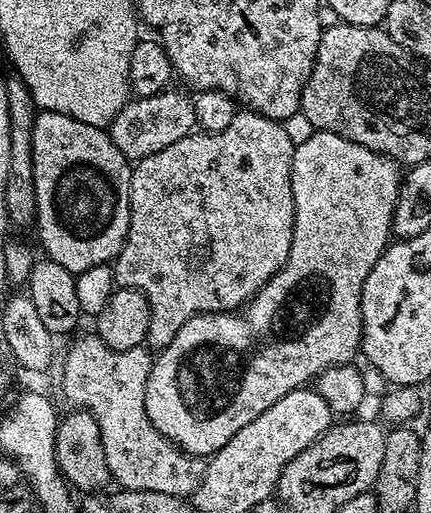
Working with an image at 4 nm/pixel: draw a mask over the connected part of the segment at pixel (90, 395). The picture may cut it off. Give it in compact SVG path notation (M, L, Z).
M88 333L84 339L79 339L67 351L67 356L63 359L63 395L68 399L70 406L75 409L82 409L89 411L100 426L101 445L104 446L105 459L108 461L108 469L110 471L110 478L118 486L125 491L140 491L141 489L149 489L152 493L169 493L170 495L178 495L180 497L194 496L196 489L199 487L199 482L203 480L203 473L205 470L205 463L200 456L191 455L187 451L182 451L176 443L166 439L161 432L153 425L153 421L149 421L149 413L145 411L145 385L147 384L147 374L151 372L151 365L153 362L153 355L146 346L134 347L128 351L118 351L109 345L105 345L105 341L101 341L98 335Z

